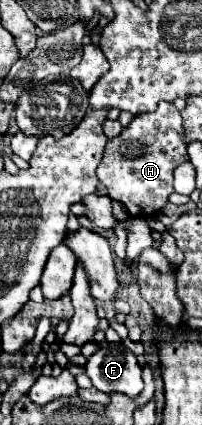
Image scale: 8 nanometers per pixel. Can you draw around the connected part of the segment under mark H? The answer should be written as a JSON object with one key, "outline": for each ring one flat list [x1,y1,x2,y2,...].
{"outline":[[162,101,156,111,136,115,118,137,108,141,98,165,98,179,108,189,108,195,120,201,132,217,154,217,164,209,168,195,174,191,174,169,186,161,186,135,180,111,174,103]]}

